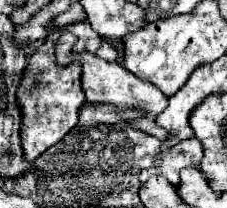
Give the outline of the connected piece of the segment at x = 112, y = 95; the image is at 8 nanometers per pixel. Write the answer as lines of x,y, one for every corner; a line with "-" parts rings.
61,31
57,43
55,43
55,59
57,59
57,65
59,67
67,67
71,65
73,61
79,61
81,63
81,87
85,91
85,97
87,101
93,101
93,103
111,103
111,105
117,105
117,107
123,107
123,109
145,109
147,115
139,121
133,121
133,127
143,131
143,133
151,133
159,139
165,139
167,133
155,125
155,117
165,109
167,105
167,97
151,83
135,77
133,73
129,73
121,63
109,63
89,51
81,51
81,53
75,53
73,51
73,43
77,43
77,37
69,31

